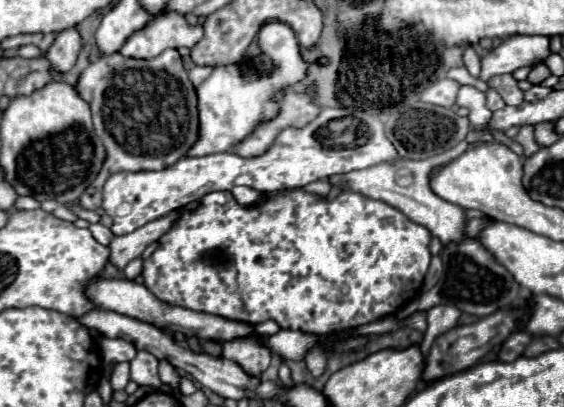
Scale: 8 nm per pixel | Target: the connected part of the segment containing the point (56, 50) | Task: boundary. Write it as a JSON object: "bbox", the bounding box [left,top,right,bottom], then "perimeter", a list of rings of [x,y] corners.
{"bbox":[46,27,82,73],"perimeter":[[[72,27],[72,29],[64,29],[58,33],[56,41],[46,51],[46,57],[58,73],[66,73],[74,67],[80,49],[82,49],[82,37],[78,29]]]}

